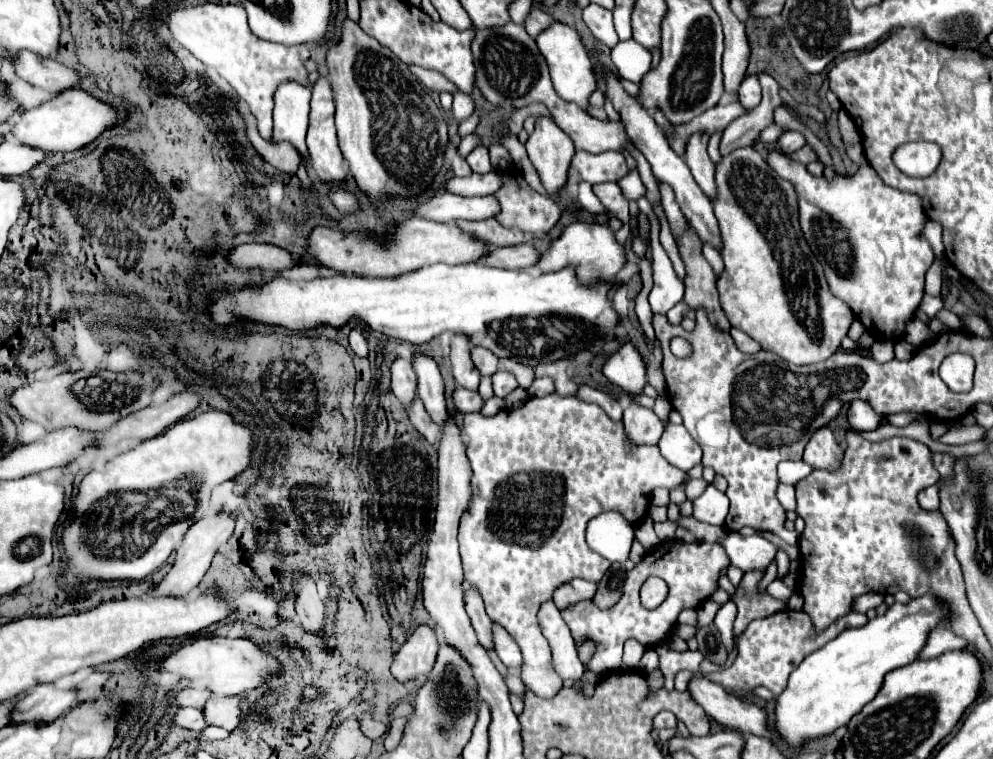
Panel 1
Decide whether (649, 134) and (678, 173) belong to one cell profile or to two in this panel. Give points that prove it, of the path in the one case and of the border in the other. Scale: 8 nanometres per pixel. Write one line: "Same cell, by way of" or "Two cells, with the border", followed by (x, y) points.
Same cell, by way of (671, 168)

